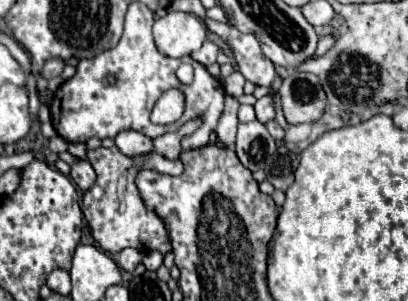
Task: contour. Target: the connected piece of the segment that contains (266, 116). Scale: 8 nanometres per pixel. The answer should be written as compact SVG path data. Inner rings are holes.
M270 94L264 96L264 98L260 98L260 100L256 100L254 108L256 108L256 120L258 122L266 124L268 120L274 120L274 102L272 102Z

